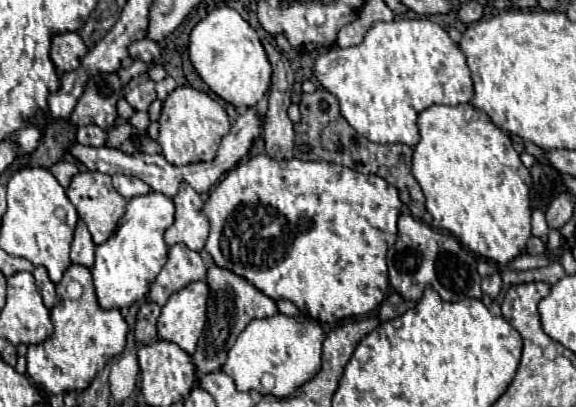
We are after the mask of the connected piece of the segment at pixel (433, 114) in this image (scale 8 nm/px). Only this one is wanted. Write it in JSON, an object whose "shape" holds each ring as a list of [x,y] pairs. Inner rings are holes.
{"shape":[[[471,104],[459,106],[431,106],[419,114],[419,132],[421,140],[415,146],[413,154],[413,176],[423,188],[425,206],[431,214],[431,222],[439,230],[451,232],[463,246],[471,252],[507,266],[531,238],[531,202],[529,202],[529,184],[531,174],[521,164],[519,154],[513,148],[509,136],[491,122],[491,118],[473,108]]]}

